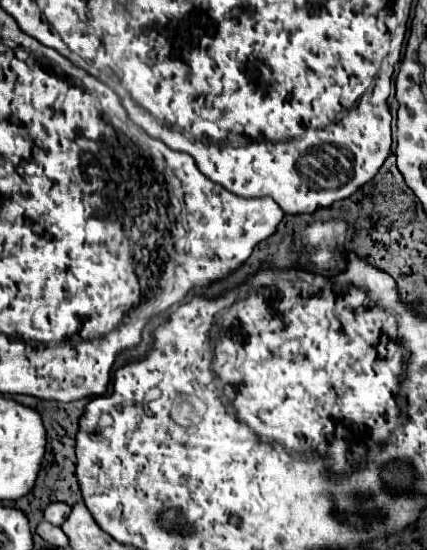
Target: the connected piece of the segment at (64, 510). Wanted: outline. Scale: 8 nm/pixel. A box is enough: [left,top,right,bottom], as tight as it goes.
[45,503,71,525]

